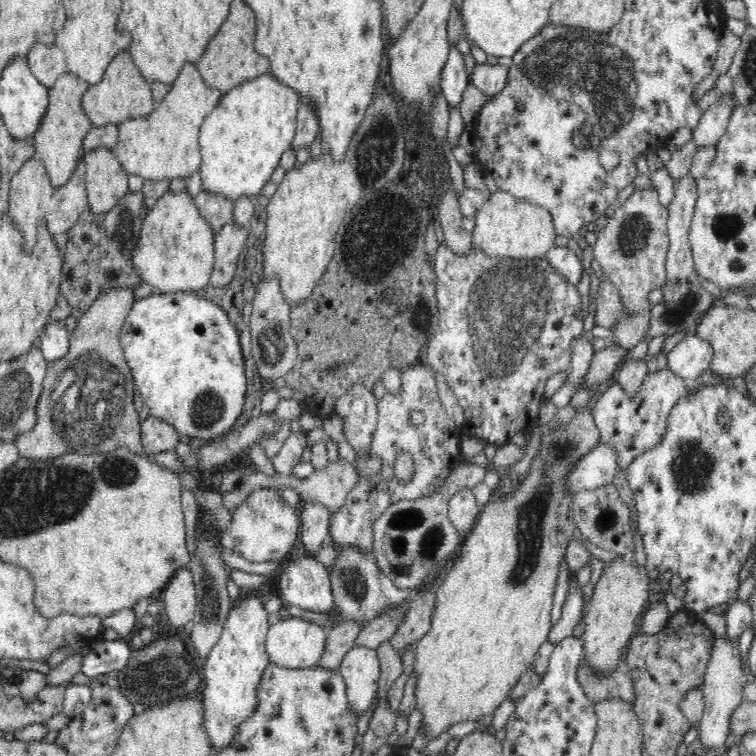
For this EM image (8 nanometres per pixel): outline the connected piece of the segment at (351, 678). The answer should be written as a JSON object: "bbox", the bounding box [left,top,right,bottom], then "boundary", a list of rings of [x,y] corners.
{"bbox":[339,645,380,716],"boundary":[[[353,645],[341,660],[339,670],[348,689],[348,699],[357,716],[366,712],[377,694],[380,676],[377,651]]]}

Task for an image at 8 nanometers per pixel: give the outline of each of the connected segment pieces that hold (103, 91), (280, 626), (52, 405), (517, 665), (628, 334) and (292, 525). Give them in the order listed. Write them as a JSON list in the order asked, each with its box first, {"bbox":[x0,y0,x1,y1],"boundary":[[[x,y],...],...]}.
[{"bbox":[82,50,154,126],"boundary":[[[120,50],[111,59],[99,82],[91,83],[82,94],[82,108],[93,126],[122,124],[130,118],[148,115],[154,110],[153,94],[150,83],[142,76],[127,50]]]},{"bbox":[265,617,327,667],"boundary":[[[300,617],[270,625],[265,642],[270,661],[282,667],[319,666],[327,631],[316,622]]]},{"bbox":[14,288,143,459],"boundary":[[[107,288],[100,291],[95,302],[91,304],[86,312],[83,312],[84,315],[77,322],[77,326],[70,336],[67,353],[60,359],[54,359],[51,362],[47,362],[47,374],[45,375],[43,389],[36,407],[37,423],[35,424],[33,431],[26,431],[25,433],[22,433],[14,441],[14,446],[18,449],[21,457],[29,457],[34,459],[58,458],[59,455],[66,454],[66,452],[69,452],[70,450],[79,453],[80,455],[90,455],[95,453],[106,453],[108,450],[114,450],[114,448],[118,446],[126,446],[134,452],[142,452],[143,444],[141,443],[141,430],[139,429],[139,423],[141,421],[139,420],[139,414],[135,409],[134,401],[132,399],[136,390],[133,382],[132,372],[127,365],[123,348],[121,347],[121,328],[135,301],[136,297],[134,294],[134,288]]]},{"bbox":[413,408,601,741],"boundary":[[[580,408],[578,410],[578,416],[564,428],[548,434],[548,425],[544,428],[544,446],[542,450],[534,456],[532,460],[532,470],[528,472],[526,480],[508,496],[508,500],[496,500],[496,502],[486,503],[479,511],[478,519],[475,525],[471,527],[470,533],[466,537],[462,538],[462,542],[459,546],[459,550],[456,552],[452,561],[450,561],[450,567],[448,568],[442,582],[439,584],[436,592],[436,602],[433,610],[432,622],[430,623],[430,630],[426,632],[417,642],[415,647],[415,655],[413,662],[413,671],[417,674],[416,682],[416,706],[422,715],[422,722],[420,727],[424,730],[424,735],[429,741],[438,738],[440,734],[444,733],[448,728],[458,723],[468,723],[478,720],[489,720],[490,716],[494,713],[494,710],[508,699],[508,692],[516,686],[518,678],[533,666],[534,658],[538,655],[538,648],[541,644],[544,644],[549,635],[551,629],[550,623],[550,610],[552,608],[552,601],[554,600],[554,586],[556,586],[556,578],[558,578],[558,564],[560,564],[560,558],[562,554],[566,552],[566,546],[568,546],[568,538],[574,534],[574,528],[576,524],[574,518],[572,518],[572,508],[570,502],[570,489],[568,489],[568,480],[570,480],[570,474],[572,470],[576,468],[577,462],[581,460],[585,454],[588,454],[594,447],[600,444],[601,434],[598,432],[596,422],[592,420],[592,414],[590,414],[590,408]]]},{"bbox":[593,187,670,348],"boundary":[[[636,187],[632,195],[615,208],[604,228],[596,233],[593,258],[616,288],[624,311],[609,329],[614,333],[613,340],[626,348],[634,348],[645,338],[653,309],[648,301],[649,294],[666,282],[666,257],[670,250],[668,217],[668,207],[662,205],[656,189]]]},{"bbox":[217,487,300,562],"boundary":[[[276,487],[253,490],[232,510],[232,520],[226,530],[217,531],[221,548],[240,552],[248,562],[285,560],[299,548],[300,521],[297,512],[288,504]]]}]

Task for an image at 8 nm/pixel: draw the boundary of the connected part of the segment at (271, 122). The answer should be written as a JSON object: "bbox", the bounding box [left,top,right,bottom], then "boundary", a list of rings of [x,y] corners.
{"bbox":[199,71,301,202],"boundary":[[[271,71],[256,75],[255,78],[244,79],[238,86],[232,87],[220,99],[214,110],[206,116],[199,130],[199,147],[201,165],[199,166],[202,188],[212,194],[221,194],[236,202],[238,198],[253,198],[262,193],[262,188],[276,166],[280,157],[292,144],[297,132],[297,112],[301,97],[293,87],[286,86]]]}

